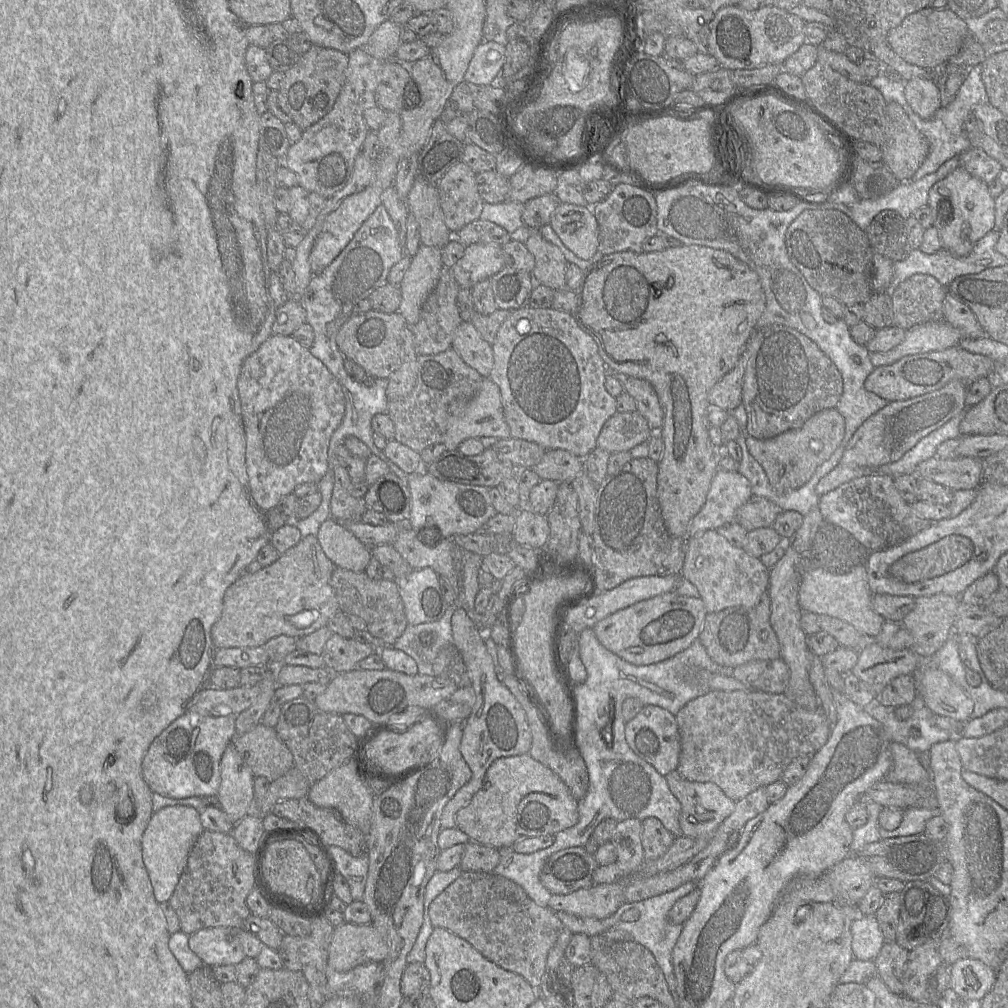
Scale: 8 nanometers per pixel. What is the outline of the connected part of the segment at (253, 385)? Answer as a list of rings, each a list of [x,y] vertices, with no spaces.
[[[272,334],[264,341],[259,348],[248,356],[241,368],[240,376],[237,382],[242,419],[244,423],[245,439],[246,439],[246,471],[250,486],[251,495],[256,504],[263,510],[268,511],[277,506],[279,501],[288,494],[293,493],[294,489],[302,483],[318,483],[325,475],[329,468],[328,448],[334,431],[341,424],[346,408],[345,395],[342,387],[329,369],[315,356],[313,356],[309,348],[301,345],[292,336],[283,336]]]

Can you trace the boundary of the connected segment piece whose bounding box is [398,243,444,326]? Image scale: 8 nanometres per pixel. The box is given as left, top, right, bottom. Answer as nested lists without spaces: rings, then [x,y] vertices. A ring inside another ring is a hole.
[[[420,243],[419,249],[411,259],[411,264],[400,283],[402,300],[398,312],[409,326],[415,325],[421,308],[435,289],[442,268],[442,248]]]

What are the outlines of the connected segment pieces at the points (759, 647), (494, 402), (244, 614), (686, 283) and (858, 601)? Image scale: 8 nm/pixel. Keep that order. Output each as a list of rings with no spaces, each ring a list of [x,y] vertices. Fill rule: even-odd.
[[[767,592],[752,608],[730,607],[707,613],[698,640],[709,657],[718,665],[735,668],[753,660],[773,660],[780,657],[780,647],[770,625],[770,598]]]
[[[490,377],[483,378],[479,391],[470,401],[454,401],[449,413],[448,430],[442,442],[447,450],[458,449],[460,443],[468,438],[495,437],[499,440],[511,437],[503,413],[500,388]]]
[[[308,535],[271,565],[237,578],[226,589],[222,614],[211,628],[216,650],[259,647],[277,636],[300,638],[327,626],[328,621],[340,611],[329,583],[335,568],[316,536]]]
[[[682,245],[669,247],[663,251],[635,253],[621,251],[604,255],[599,261],[583,271],[582,280],[585,282],[582,291],[577,288],[578,305],[573,316],[578,326],[589,334],[598,345],[599,354],[607,368],[614,372],[647,380],[655,389],[664,413],[662,428],[658,432],[664,442],[664,451],[658,463],[657,493],[664,525],[668,533],[674,537],[687,539],[689,525],[693,517],[703,507],[709,492],[712,478],[718,467],[718,456],[715,446],[709,437],[708,411],[710,404],[708,394],[712,387],[736,366],[738,359],[750,339],[754,326],[761,317],[766,306],[766,297],[758,274],[746,263],[730,253],[700,245]]]
[[[857,566],[851,572],[841,575],[815,567],[801,577],[798,605],[803,612],[840,619],[852,625],[866,640],[873,640],[879,634],[884,619],[872,610],[872,595],[867,571],[863,566]]]

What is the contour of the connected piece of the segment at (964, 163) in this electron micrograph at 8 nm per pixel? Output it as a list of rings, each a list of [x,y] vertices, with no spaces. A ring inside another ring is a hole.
[[[970,148],[958,156],[960,167],[972,176],[991,184],[1003,169],[1001,164],[980,148]]]

